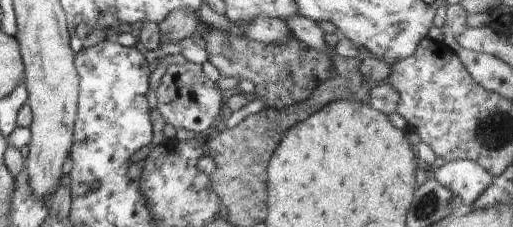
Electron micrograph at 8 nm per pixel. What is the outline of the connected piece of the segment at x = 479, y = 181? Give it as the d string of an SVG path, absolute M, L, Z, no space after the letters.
M425 157L424 164L430 178L434 178L443 186L450 188L453 194L457 194L461 198L464 209L471 207L489 188L493 180L492 174L469 159L446 162L441 168L434 169L429 166L427 157Z

